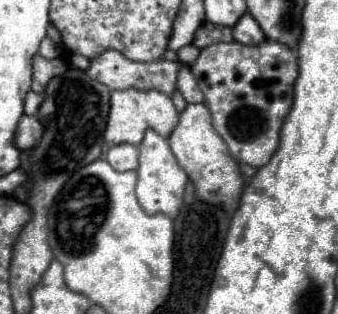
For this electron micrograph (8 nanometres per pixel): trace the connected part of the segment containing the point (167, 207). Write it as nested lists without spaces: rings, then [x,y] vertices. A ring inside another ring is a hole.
[[[154,130],[146,132],[138,150],[140,150],[140,166],[138,166],[136,196],[138,196],[140,206],[144,208],[146,214],[166,214],[170,218],[176,218],[182,208],[184,188],[190,181],[188,174],[178,166],[174,154],[170,152],[168,140],[162,138],[160,134],[156,134]]]

